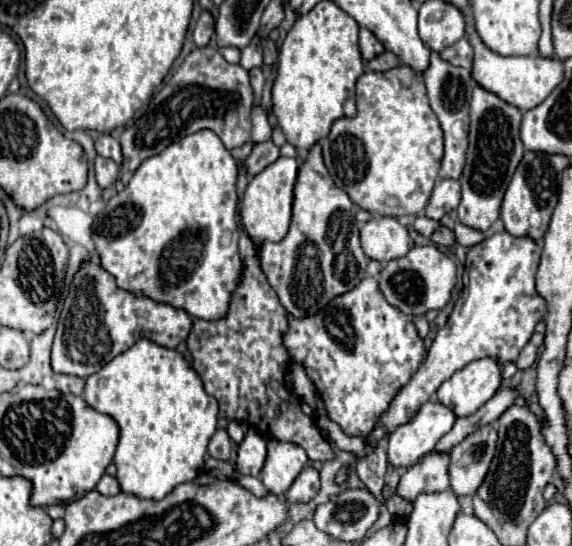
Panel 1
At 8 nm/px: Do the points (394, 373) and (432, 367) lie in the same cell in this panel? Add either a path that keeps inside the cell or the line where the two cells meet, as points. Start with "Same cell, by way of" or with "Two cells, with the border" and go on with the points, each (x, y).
Two cells, with the border (377, 425), (381, 422), (381, 418), (389, 411), (394, 397), (402, 390), (402, 387), (405, 387), (412, 380), (415, 372), (425, 360), (428, 345)

